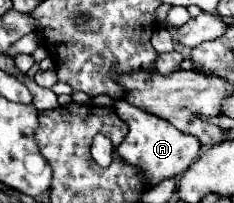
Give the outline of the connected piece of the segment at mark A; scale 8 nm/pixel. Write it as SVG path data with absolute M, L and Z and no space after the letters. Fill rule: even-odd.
M118 100L114 104L114 108L116 108L116 114L120 116L120 120L124 120L128 124L128 134L126 134L124 142L116 148L116 152L128 164L134 164L144 172L148 186L154 186L164 178L182 174L198 158L200 142L196 140L196 136L180 132L172 124L168 124L168 120L160 120L158 116L144 112L142 108L128 104L126 100Z

